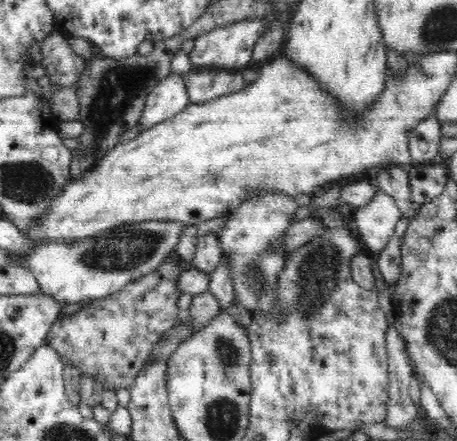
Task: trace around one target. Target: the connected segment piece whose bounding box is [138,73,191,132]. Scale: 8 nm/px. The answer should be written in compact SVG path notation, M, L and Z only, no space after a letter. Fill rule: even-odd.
M172 73L150 92L138 127L142 131L162 124L166 120L180 114L191 104L188 96L185 77L187 74Z

